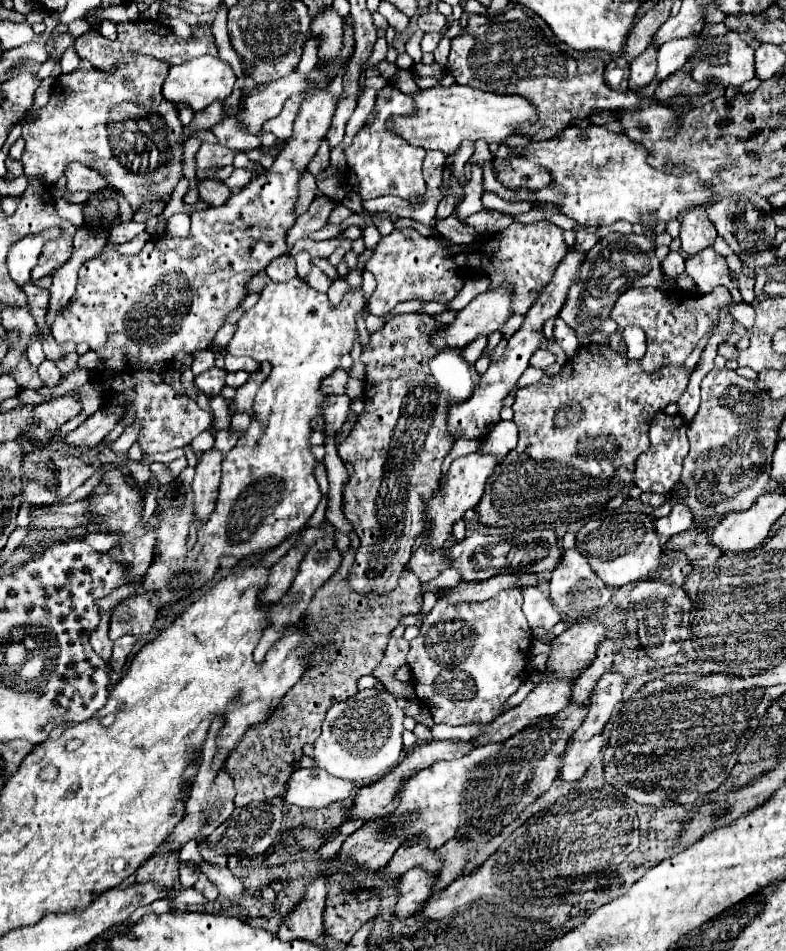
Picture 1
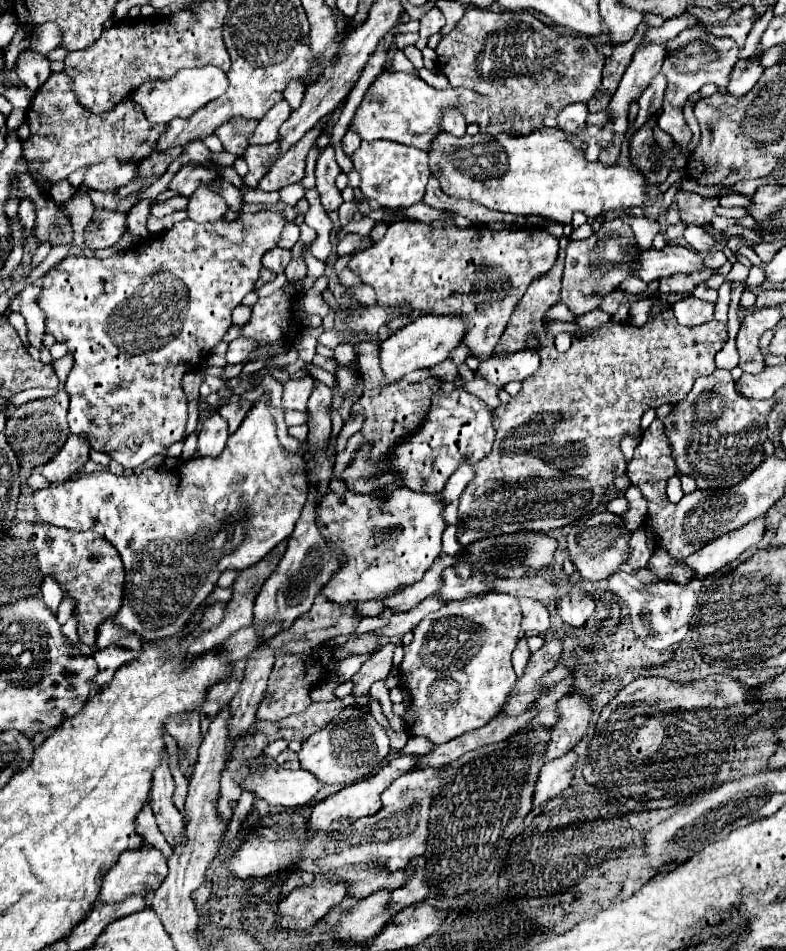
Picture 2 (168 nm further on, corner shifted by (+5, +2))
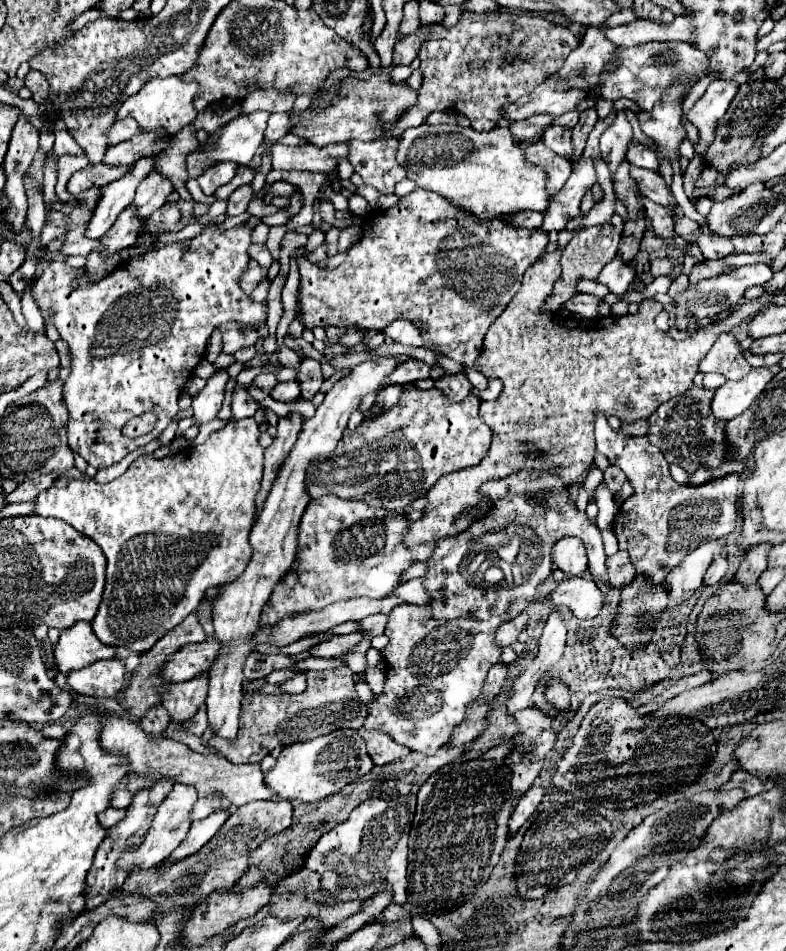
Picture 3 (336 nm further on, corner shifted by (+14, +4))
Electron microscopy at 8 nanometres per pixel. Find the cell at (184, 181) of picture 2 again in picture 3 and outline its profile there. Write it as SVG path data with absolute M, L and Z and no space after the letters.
M152 171L152 175L148 175L148 179L144 179L136 189L136 197L132 201L132 205L138 209L140 219L150 217L158 207L162 207L166 203L168 193L172 191L174 191L172 183L160 173Z

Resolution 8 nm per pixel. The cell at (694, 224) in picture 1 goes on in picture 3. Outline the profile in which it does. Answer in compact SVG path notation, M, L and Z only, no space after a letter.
M704 231L696 239L696 243L700 245L706 259L722 259L722 257L728 257L728 255L736 253L734 243L728 237L716 237L710 231Z

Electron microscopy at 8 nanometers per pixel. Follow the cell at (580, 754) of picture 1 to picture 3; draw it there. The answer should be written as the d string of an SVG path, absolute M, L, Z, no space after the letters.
M534 785L518 803L516 803L516 809L514 813L510 815L510 821L508 821L508 837L514 837L518 833L518 829L530 819L530 815L536 811L536 807L540 805L542 801L542 795L544 795L544 789L540 789L538 785Z

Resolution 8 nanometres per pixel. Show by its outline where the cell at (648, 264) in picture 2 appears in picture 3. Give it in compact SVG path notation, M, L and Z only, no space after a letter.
M616 257L616 259L612 259L612 263L604 265L604 269L596 277L596 281L606 285L610 293L622 295L624 291L628 291L634 277L636 277L636 273L630 269L630 265L624 263L620 257Z

